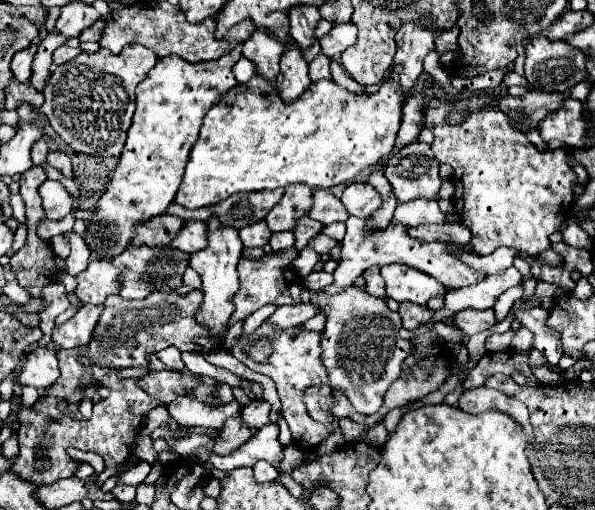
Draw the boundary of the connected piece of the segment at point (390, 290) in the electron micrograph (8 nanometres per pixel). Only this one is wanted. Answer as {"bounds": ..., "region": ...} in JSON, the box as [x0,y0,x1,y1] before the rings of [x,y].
{"bounds":[381,265,447,305],"region":[[[385,265],[381,275],[387,285],[387,297],[425,305],[433,297],[445,297],[447,289],[437,279],[407,265]]]}

